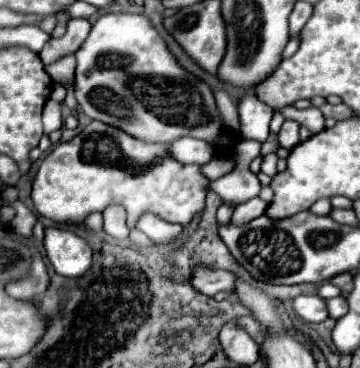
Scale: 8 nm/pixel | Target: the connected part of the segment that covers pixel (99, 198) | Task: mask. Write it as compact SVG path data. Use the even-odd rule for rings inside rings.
M92 121L88 127L84 127L74 139L60 143L54 147L54 151L42 161L34 181L32 181L32 201L40 215L54 219L58 223L82 223L90 213L104 211L110 203L120 203L128 211L128 225L134 227L138 217L144 211L156 213L168 223L188 223L196 213L204 209L204 197L206 195L206 183L208 179L200 173L198 165L182 165L174 161L166 153L168 145L150 145L144 141L138 141L124 131L110 127L100 121Z

